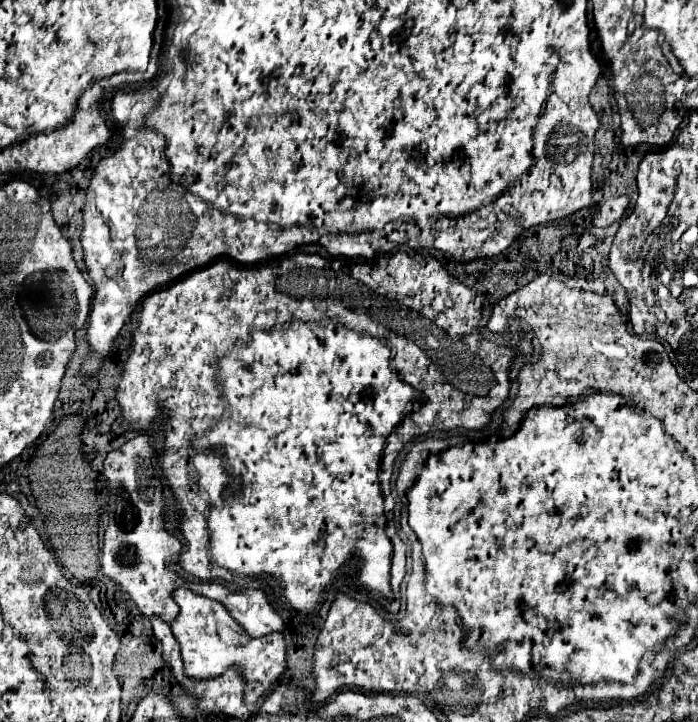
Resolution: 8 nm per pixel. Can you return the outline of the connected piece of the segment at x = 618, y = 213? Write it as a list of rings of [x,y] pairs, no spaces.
[[[628,197],[608,199],[606,203],[600,205],[598,213],[592,217],[592,225],[596,225],[596,227],[608,227],[608,225],[612,225],[614,221],[622,219],[626,207],[628,207]]]

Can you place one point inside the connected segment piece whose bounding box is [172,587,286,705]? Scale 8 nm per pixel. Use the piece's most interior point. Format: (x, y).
(211, 641)

